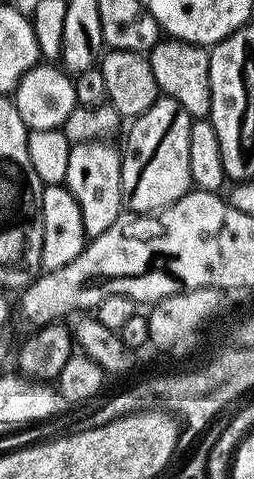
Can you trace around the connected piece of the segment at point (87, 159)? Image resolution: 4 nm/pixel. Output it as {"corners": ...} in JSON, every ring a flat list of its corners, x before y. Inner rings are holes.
{"corners":[[107,139,84,141,81,144,73,144,70,150,70,162,66,165,66,178,63,187,72,192,74,202,78,202,78,210,82,210,82,222,84,223,84,235,91,238,98,234,106,234,110,226,122,214,124,203,122,202,122,155,121,149,110,144]]}

